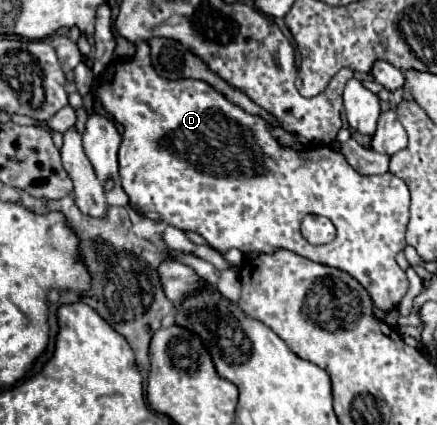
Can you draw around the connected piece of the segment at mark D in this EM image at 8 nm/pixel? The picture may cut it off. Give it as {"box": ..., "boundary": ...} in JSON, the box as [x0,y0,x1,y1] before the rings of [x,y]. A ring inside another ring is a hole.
{"box":[74,42,410,312],"boundary":[[[140,42],[136,46],[136,54],[130,60],[122,60],[122,62],[112,62],[106,72],[100,76],[100,80],[94,76],[94,72],[80,62],[74,68],[74,84],[78,88],[78,92],[82,96],[90,94],[90,90],[94,88],[94,100],[100,102],[100,106],[116,120],[116,124],[122,126],[122,144],[120,144],[120,152],[118,152],[118,164],[120,164],[120,184],[124,188],[124,192],[130,198],[130,206],[152,220],[170,224],[174,228],[180,230],[192,230],[198,232],[200,236],[206,238],[208,246],[212,246],[214,250],[218,250],[220,254],[228,252],[230,248],[238,248],[240,252],[274,252],[276,248],[286,248],[292,250],[304,258],[310,258],[314,262],[320,264],[328,264],[340,270],[346,270],[348,274],[352,274],[372,296],[376,308],[380,308],[382,312],[392,312],[398,304],[400,298],[404,298],[404,294],[408,292],[408,278],[406,272],[396,264],[396,254],[402,250],[402,242],[404,242],[404,232],[409,221],[409,205],[410,205],[410,192],[406,182],[394,174],[380,174],[380,176],[364,176],[360,172],[356,172],[344,154],[332,150],[330,146],[308,146],[304,150],[294,150],[288,146],[282,146],[278,142],[278,138],[272,134],[270,124],[260,118],[260,116],[252,116],[246,110],[242,110],[238,104],[230,102],[224,94],[220,94],[218,90],[214,90],[210,84],[202,82],[202,80],[192,80],[192,78],[178,78],[178,80],[166,80],[162,78],[154,66],[152,66],[152,58],[150,58],[150,46],[146,42]],[[308,214],[322,214],[328,216],[330,222],[338,228],[336,238],[330,244],[322,244],[322,246],[312,246],[308,244],[308,240],[302,236],[300,232],[300,224]]]}

